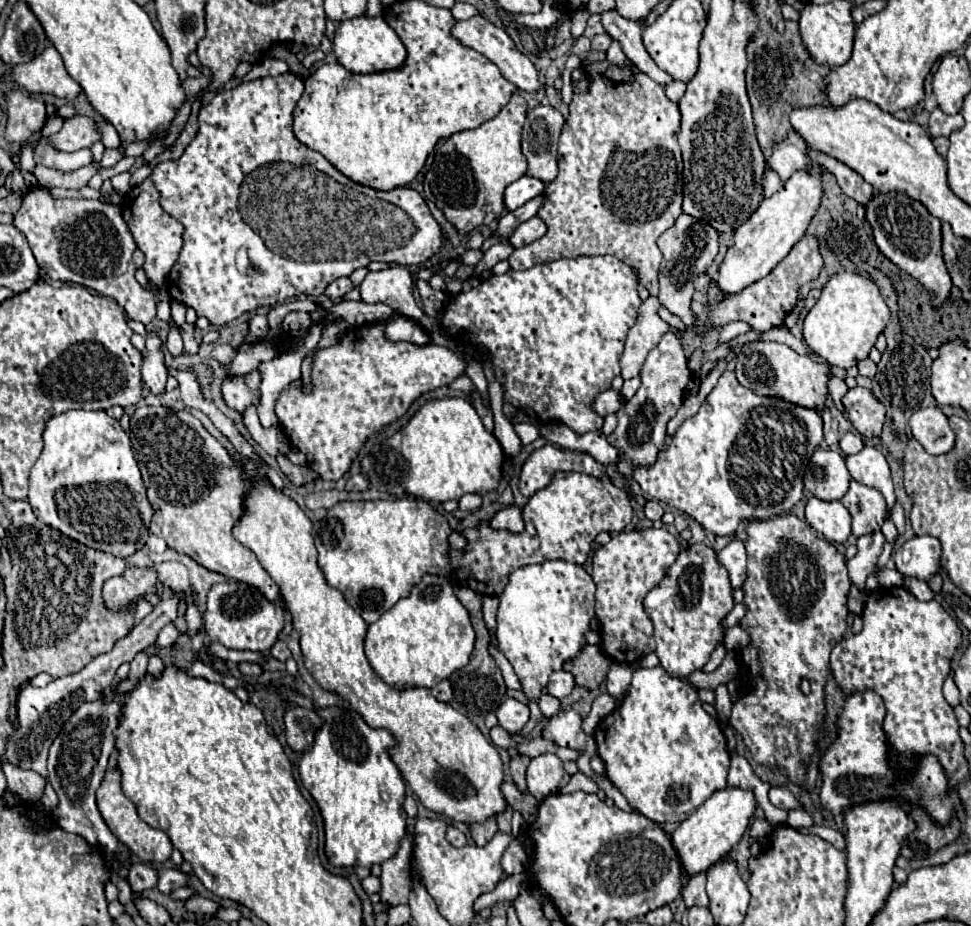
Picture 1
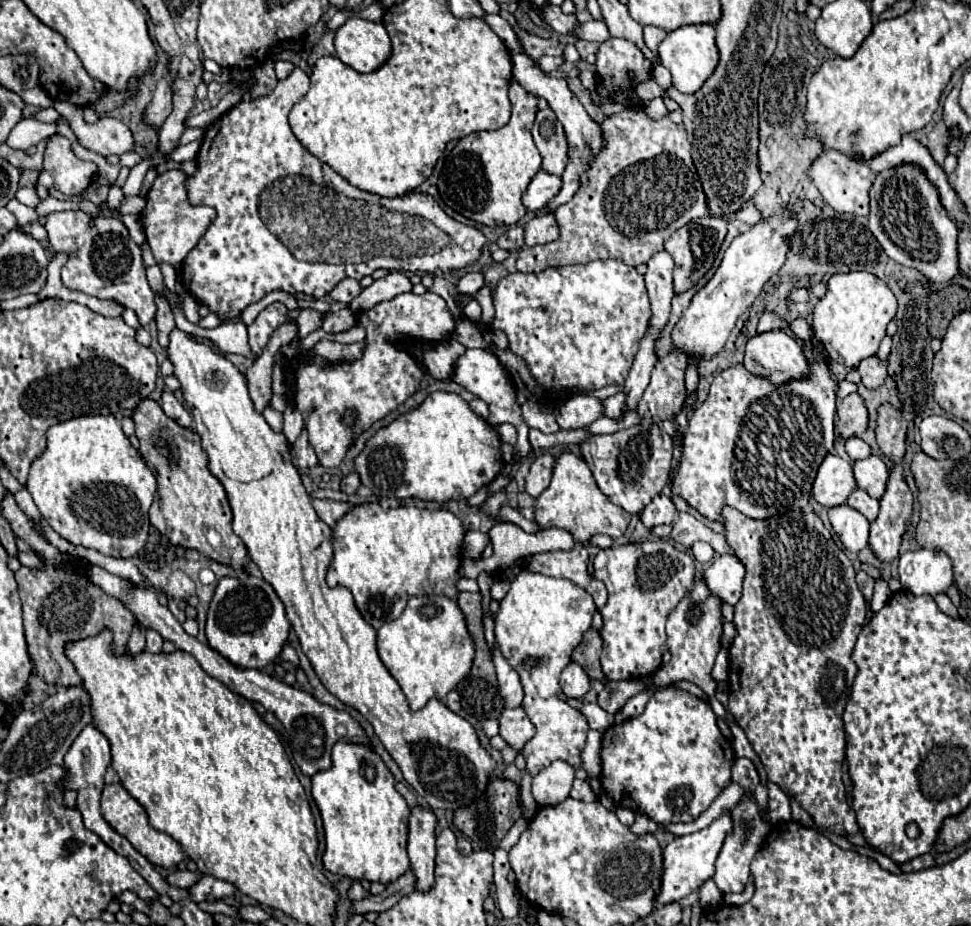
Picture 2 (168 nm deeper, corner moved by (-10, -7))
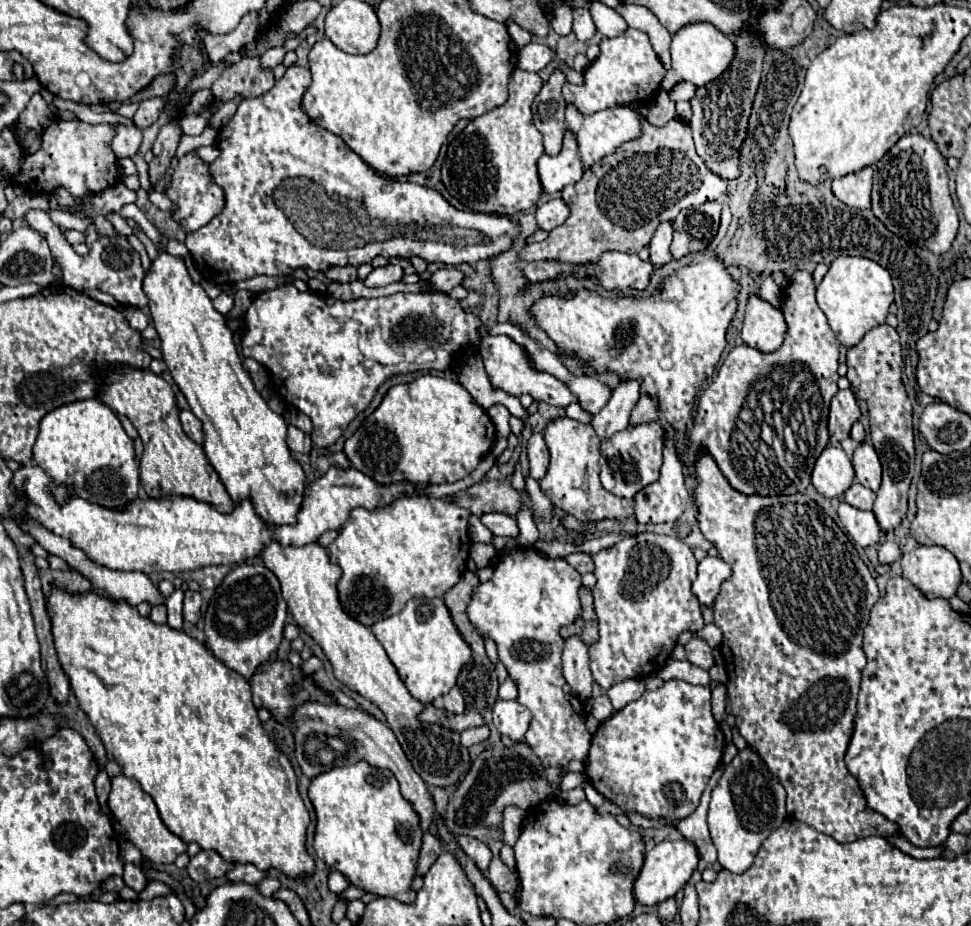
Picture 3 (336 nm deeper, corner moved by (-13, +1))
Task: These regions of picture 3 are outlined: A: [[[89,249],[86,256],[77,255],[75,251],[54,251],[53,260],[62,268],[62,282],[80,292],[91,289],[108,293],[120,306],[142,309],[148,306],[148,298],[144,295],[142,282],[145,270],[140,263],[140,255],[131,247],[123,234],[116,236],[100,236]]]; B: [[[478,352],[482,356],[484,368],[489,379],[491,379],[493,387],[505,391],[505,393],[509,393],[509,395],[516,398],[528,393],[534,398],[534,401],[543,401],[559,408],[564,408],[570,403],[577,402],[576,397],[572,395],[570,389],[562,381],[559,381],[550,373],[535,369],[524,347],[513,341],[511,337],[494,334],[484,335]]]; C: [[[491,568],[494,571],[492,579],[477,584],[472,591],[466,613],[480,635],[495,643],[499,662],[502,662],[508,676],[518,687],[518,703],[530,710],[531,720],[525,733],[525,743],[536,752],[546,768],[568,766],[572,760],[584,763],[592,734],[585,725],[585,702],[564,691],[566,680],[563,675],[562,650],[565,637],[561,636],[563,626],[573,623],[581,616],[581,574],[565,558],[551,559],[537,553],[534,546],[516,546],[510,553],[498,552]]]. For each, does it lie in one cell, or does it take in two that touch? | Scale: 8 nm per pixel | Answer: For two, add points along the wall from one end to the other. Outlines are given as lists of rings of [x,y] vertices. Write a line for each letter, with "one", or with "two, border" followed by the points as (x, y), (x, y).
A: one
B: one
C: one

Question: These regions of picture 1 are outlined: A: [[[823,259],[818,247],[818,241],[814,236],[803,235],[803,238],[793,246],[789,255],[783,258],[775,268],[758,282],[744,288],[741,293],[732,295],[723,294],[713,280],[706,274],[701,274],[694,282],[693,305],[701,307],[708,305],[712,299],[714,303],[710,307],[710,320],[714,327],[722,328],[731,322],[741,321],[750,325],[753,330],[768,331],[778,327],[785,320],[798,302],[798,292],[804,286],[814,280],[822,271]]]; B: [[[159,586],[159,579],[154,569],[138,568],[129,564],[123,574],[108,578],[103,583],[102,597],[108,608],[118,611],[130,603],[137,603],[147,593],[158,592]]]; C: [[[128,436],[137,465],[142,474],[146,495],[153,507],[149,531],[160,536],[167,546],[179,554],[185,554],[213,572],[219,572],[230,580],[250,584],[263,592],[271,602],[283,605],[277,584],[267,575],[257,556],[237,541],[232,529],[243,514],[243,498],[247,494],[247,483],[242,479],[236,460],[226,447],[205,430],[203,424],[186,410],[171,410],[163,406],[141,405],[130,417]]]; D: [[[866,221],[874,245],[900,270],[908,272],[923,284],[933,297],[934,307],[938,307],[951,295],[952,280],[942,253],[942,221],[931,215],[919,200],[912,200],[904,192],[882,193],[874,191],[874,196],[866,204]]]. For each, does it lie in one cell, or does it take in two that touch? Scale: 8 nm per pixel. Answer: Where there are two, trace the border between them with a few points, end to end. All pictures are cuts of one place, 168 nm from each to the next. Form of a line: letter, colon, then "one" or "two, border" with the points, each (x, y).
A: one
B: one
C: one
D: one

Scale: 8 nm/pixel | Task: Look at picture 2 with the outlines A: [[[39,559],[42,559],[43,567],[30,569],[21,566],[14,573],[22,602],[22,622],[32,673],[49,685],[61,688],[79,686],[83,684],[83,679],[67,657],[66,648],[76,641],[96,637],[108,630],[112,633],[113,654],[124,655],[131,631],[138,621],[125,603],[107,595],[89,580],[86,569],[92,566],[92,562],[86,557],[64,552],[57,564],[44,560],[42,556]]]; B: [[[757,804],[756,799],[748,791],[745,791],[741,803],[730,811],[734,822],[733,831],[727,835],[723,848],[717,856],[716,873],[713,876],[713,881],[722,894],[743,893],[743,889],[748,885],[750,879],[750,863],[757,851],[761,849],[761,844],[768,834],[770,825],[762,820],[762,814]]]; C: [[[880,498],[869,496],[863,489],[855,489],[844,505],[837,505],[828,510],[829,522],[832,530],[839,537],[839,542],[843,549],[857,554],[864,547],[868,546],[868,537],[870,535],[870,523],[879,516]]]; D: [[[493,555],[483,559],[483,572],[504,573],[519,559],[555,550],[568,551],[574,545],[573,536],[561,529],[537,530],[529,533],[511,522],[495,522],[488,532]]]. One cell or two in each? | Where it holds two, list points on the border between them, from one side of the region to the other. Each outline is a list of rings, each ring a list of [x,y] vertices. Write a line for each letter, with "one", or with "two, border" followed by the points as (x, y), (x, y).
A: one
B: one
C: two, border (845, 504), (857, 510), (869, 523)
D: one

